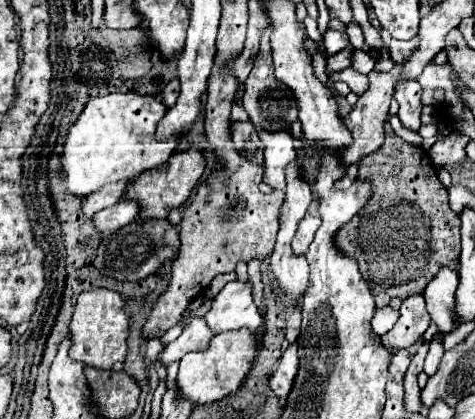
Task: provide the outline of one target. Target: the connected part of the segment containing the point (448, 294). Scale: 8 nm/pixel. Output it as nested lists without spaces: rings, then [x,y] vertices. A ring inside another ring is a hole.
[[[440,267],[436,277],[424,289],[426,309],[432,317],[432,321],[438,325],[440,333],[450,333],[458,327],[458,323],[452,315],[456,287],[458,287],[458,273],[450,267]]]

